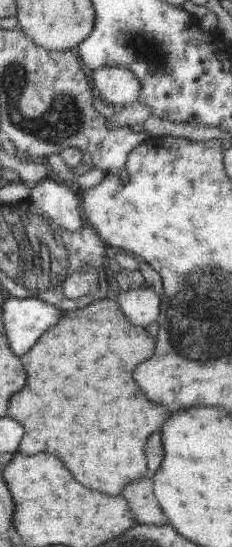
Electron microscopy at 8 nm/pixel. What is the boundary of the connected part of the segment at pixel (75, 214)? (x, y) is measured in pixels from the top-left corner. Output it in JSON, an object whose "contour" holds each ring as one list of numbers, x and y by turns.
{"contour":[[45,178,31,185,29,202,41,213,67,232,75,232,83,226,78,191,69,188,59,179]]}

